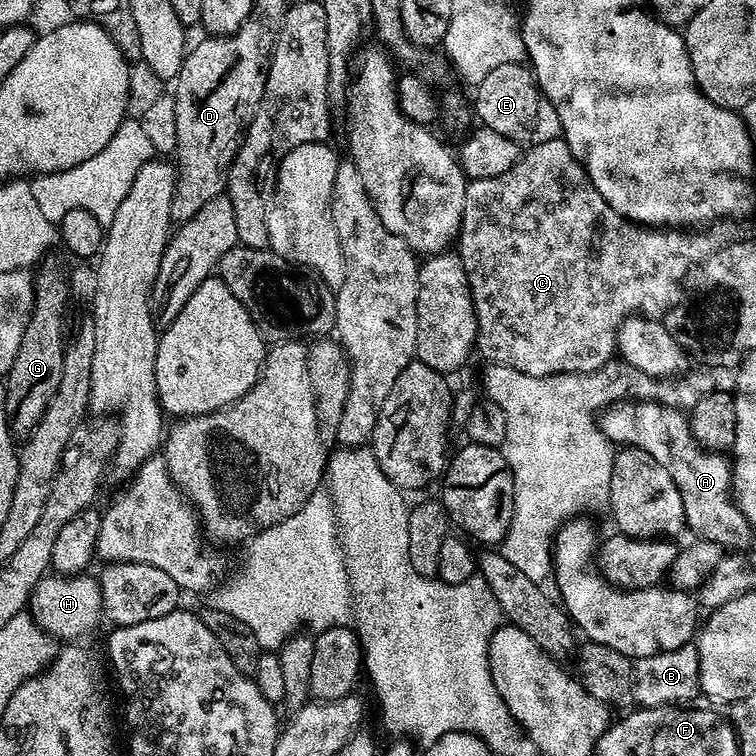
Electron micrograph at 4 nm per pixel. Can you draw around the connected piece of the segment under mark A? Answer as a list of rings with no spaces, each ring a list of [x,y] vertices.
[[[655,400],[617,402],[609,404],[599,413],[598,423],[613,445],[646,450],[646,454],[650,454],[650,458],[654,458],[654,462],[659,462],[666,469],[666,474],[674,478],[674,486],[678,486],[682,494],[684,523],[687,531],[693,532],[693,537],[719,544],[724,550],[744,550],[753,543],[751,540],[754,530],[750,522],[746,522],[746,514],[738,510],[736,501],[732,498],[732,466],[729,457],[723,451],[709,452],[707,448],[703,448],[693,438],[688,417],[681,409],[671,408],[669,404],[657,404]]]

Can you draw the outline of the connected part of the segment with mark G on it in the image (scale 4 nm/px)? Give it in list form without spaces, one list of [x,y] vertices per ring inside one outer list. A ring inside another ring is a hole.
[[[45,255],[39,265],[40,273],[34,276],[36,285],[36,305],[32,308],[26,334],[22,334],[22,346],[14,358],[14,366],[8,371],[2,390],[6,394],[6,414],[8,431],[13,437],[26,438],[38,426],[58,382],[62,379],[62,358],[64,357],[65,337],[60,337],[60,315],[68,300],[68,268],[60,256]]]

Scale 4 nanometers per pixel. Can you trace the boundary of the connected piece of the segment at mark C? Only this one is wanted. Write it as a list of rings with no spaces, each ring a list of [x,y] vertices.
[[[551,140],[541,144],[533,143],[532,149],[525,151],[520,160],[506,170],[506,174],[498,174],[498,178],[482,178],[469,180],[464,213],[460,223],[458,237],[458,255],[466,270],[466,278],[470,286],[470,294],[476,311],[476,347],[477,353],[485,356],[485,361],[502,366],[510,366],[522,374],[531,376],[553,376],[563,372],[593,372],[598,370],[617,355],[616,335],[620,324],[633,314],[649,318],[662,318],[672,309],[673,304],[680,299],[689,272],[703,265],[715,253],[718,247],[716,236],[724,232],[724,224],[717,222],[710,230],[681,230],[678,228],[649,228],[626,219],[590,182],[584,167],[574,158],[570,146],[563,140]]]

